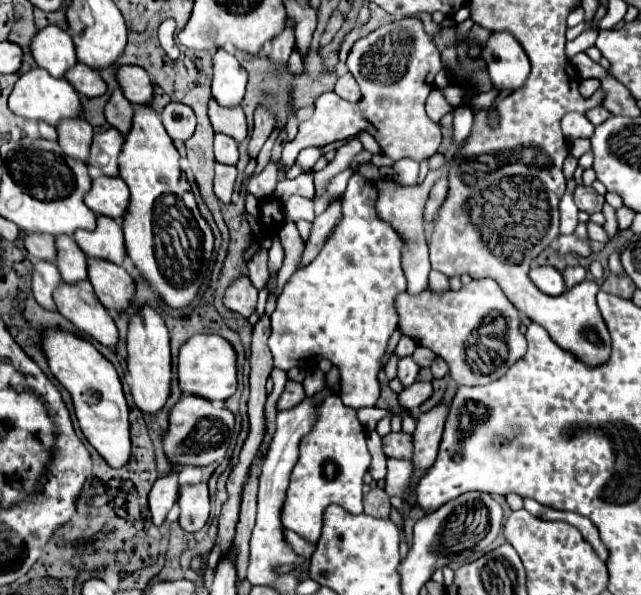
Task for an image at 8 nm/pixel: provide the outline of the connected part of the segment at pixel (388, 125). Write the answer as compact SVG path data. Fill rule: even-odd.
M408 17L368 33L354 43L346 65L360 83L362 99L358 103L348 103L336 93L322 93L316 101L314 115L304 121L298 127L298 135L286 143L280 165L290 167L298 151L304 147L330 145L332 141L350 137L360 130L376 137L384 153L395 162L402 157L412 157L421 162L424 157L434 155L440 145L440 127L436 127L434 121L440 121L442 115L452 109L452 105L442 97L440 91L428 97L428 93L434 89L436 69L442 69L442 61L432 39L428 33L424 33L422 21ZM426 97L428 115L424 111Z

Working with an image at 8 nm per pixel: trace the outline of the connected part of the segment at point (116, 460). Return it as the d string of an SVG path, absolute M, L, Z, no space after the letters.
M46 329L42 343L54 377L70 391L74 399L76 417L84 437L112 469L122 469L130 461L132 441L128 405L122 391L122 381L114 365L90 341L62 329Z

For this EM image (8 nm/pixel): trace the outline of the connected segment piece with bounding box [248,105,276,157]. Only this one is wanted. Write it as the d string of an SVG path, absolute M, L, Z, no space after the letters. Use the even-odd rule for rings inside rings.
M260 105L260 107L254 111L254 131L252 131L250 145L248 145L250 157L256 157L256 155L258 155L258 151L260 151L262 145L266 143L268 135L272 133L274 123L276 123L276 117L274 117L274 113L272 113L266 105Z

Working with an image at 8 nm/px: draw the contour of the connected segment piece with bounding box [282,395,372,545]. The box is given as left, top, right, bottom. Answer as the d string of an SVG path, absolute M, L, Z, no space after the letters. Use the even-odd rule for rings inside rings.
M330 395L318 407L318 421L314 429L300 443L300 457L294 465L288 497L282 509L282 523L286 529L316 543L322 529L322 513L330 503L344 507L348 513L362 513L362 479L370 467L370 451L366 447L366 431L354 409L342 405L338 395Z

